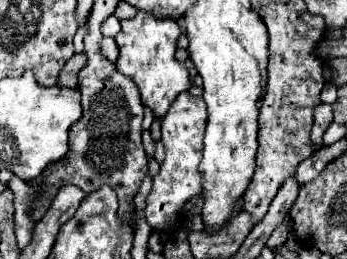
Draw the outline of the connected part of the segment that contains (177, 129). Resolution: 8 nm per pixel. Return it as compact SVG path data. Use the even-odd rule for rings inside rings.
M183 92L171 104L169 112L161 122L161 140L165 144L165 160L161 162L159 174L153 178L153 188L147 196L147 206L143 210L147 224L155 232L171 232L175 222L181 222L181 212L185 204L203 194L203 174L199 172L201 150L203 150L203 132L207 122L205 100Z

